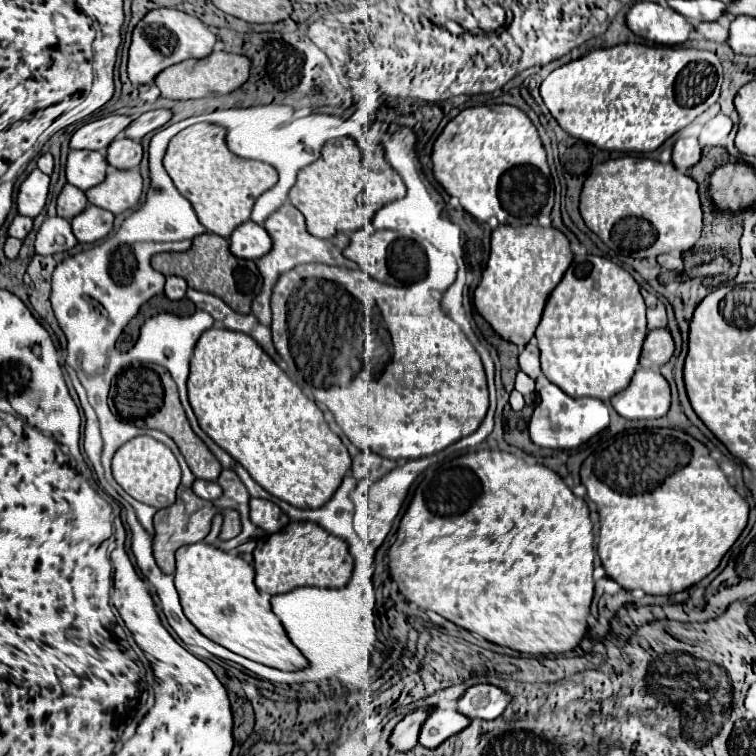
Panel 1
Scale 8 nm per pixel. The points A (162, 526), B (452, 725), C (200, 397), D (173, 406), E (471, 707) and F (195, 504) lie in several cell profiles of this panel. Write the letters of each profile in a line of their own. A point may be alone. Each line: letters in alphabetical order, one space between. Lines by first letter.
A F
B
C
D
E

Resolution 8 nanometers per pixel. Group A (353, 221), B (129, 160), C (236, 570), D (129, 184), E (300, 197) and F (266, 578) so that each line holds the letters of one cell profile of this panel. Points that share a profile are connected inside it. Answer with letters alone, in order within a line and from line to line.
A E
B
C
D
F

